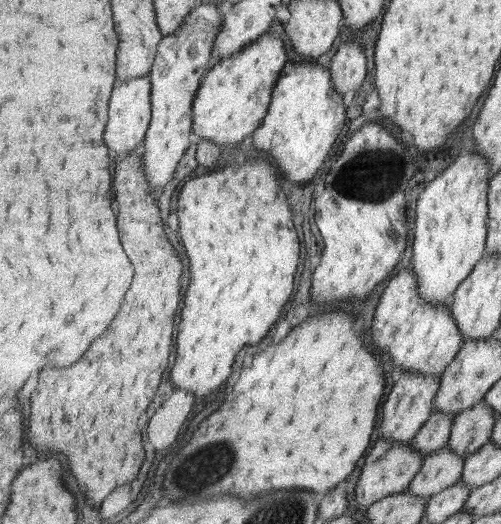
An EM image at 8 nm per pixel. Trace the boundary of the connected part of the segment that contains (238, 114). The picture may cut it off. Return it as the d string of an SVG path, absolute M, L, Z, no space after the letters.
M272 32L262 35L258 40L245 46L240 52L219 60L217 65L208 70L201 88L194 101L193 130L200 139L208 139L223 149L238 145L248 136L253 135L269 113L273 92L279 78L285 73L288 65L286 44L278 34Z

